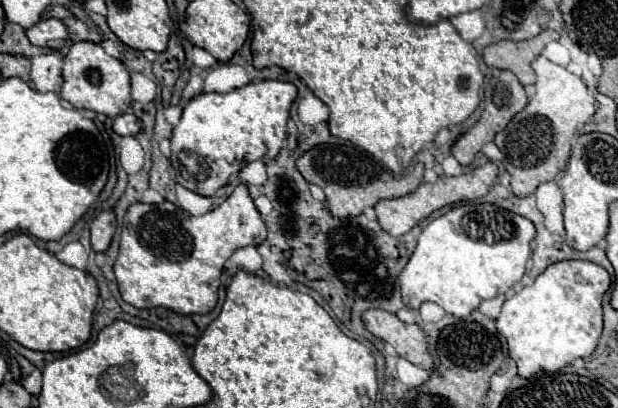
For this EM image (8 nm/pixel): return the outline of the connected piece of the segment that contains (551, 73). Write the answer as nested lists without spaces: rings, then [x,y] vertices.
[[[544,55],[532,61],[532,69],[536,71],[534,97],[494,139],[498,149],[504,153],[504,167],[512,177],[510,187],[516,197],[528,197],[540,183],[556,179],[556,175],[566,167],[576,127],[588,123],[598,109],[594,95],[590,95],[582,79],[568,69],[548,61]]]

